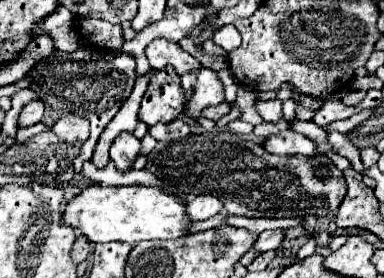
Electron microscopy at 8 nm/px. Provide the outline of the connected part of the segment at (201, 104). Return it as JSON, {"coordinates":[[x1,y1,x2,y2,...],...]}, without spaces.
{"coordinates":[[201,68,201,72,197,74,197,84,195,84,195,94,191,96,189,102,189,112,187,116,197,120,201,110,213,104,221,104,225,102,225,88,223,82,219,80,217,72,211,68]]}

